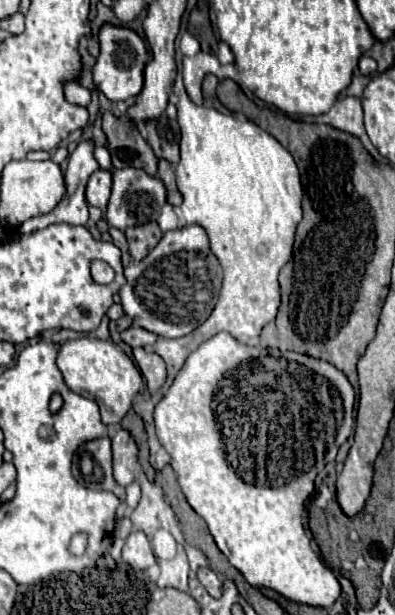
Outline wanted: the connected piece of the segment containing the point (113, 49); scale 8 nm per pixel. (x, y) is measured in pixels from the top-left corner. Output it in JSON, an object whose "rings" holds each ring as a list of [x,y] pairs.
{"rings":[[[104,24],[100,28],[98,40],[100,40],[100,56],[94,66],[96,88],[108,100],[114,100],[114,102],[138,96],[144,86],[144,66],[150,60],[144,40],[136,32],[132,32],[128,28],[116,28],[112,24]]]}

